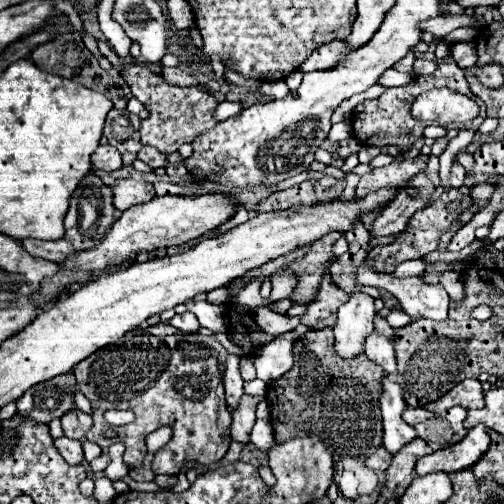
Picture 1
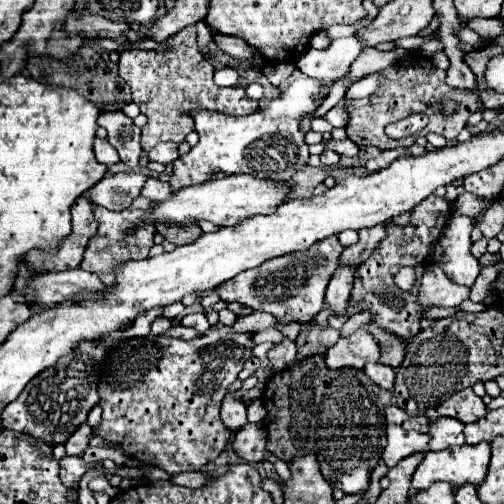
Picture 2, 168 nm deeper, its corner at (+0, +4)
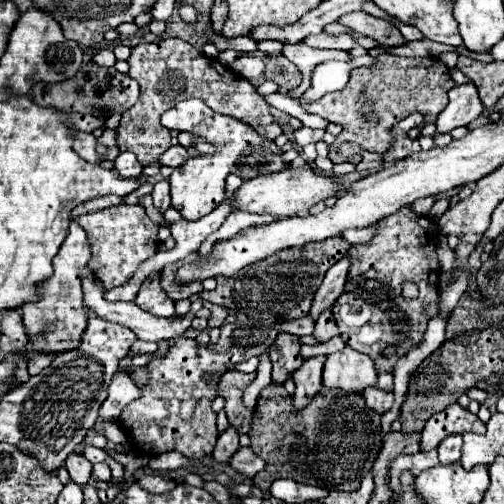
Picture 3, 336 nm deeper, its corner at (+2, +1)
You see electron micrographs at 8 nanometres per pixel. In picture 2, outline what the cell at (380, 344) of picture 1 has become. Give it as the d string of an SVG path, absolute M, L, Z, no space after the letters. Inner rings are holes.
M368 364L366 368L364 368L364 374L376 384L376 386L380 386L382 390L392 390L394 388L394 378L396 378L396 372L394 372L394 368L390 368L390 366L380 366L380 364Z

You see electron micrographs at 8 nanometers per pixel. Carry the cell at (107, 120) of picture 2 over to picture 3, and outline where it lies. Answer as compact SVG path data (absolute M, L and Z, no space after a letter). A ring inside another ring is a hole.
M120 151L114 161L114 167L122 177L138 177L142 173L142 165L138 163L136 155L130 151Z

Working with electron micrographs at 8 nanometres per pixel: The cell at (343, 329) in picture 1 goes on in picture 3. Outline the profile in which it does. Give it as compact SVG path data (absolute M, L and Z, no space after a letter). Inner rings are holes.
M344 347L340 353L328 355L322 383L326 387L340 387L346 393L360 393L368 385L376 385L374 361L364 353Z

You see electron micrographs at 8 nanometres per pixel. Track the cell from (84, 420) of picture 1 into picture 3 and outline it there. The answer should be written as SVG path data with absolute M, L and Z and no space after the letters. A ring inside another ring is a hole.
M72 453L68 455L66 459L66 469L70 473L70 479L74 483L78 483L80 487L84 487L90 479L90 473L92 473L92 463L82 455L82 453Z

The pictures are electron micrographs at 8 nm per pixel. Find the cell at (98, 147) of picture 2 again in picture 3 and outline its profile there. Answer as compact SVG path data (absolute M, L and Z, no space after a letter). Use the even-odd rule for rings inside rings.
M78 131L74 135L74 151L90 163L102 163L102 153L98 151L98 141L92 133L80 133Z

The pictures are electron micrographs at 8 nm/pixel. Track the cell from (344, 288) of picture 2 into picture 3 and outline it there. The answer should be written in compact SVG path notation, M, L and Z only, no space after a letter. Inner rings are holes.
M328 307L318 319L316 319L316 329L312 333L320 343L332 339L334 335L338 335L338 325L334 321L334 315L332 315L332 307Z

